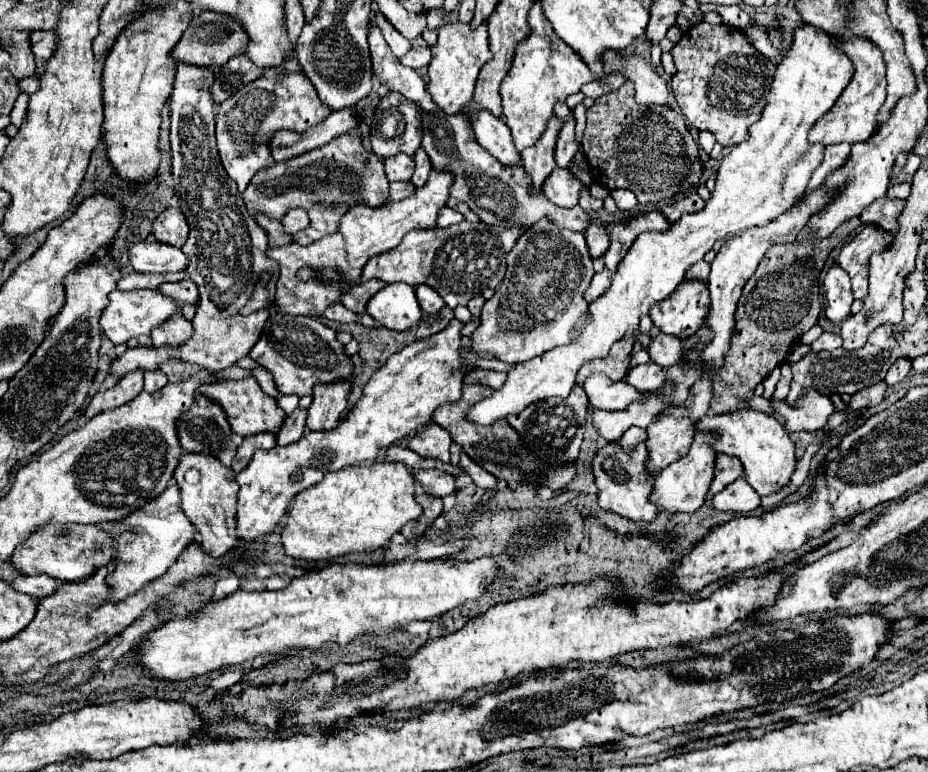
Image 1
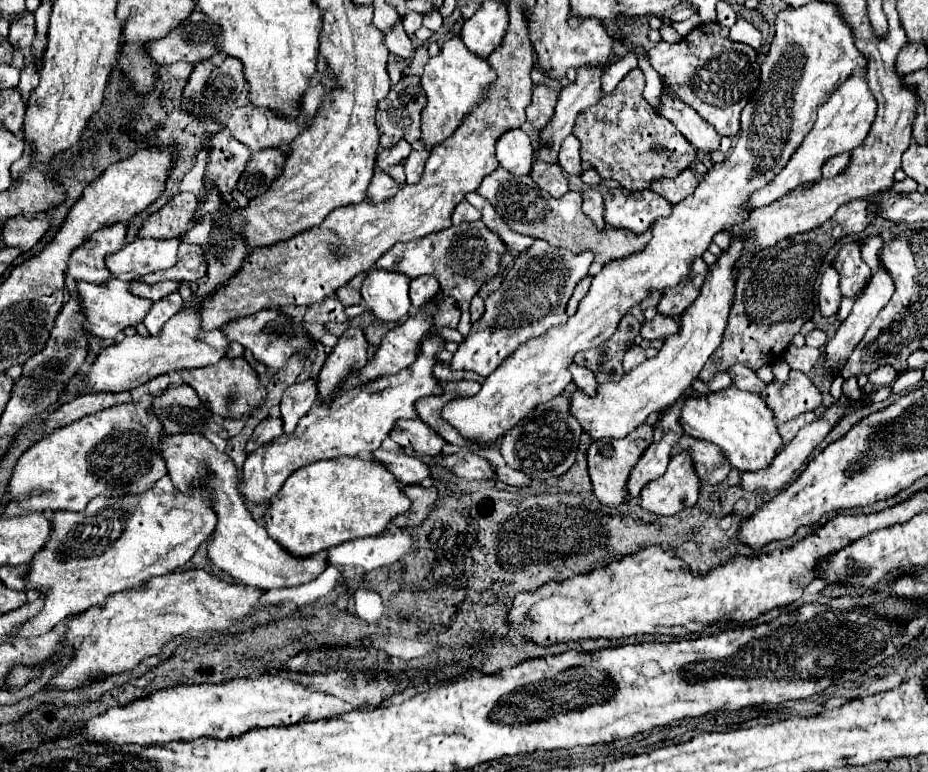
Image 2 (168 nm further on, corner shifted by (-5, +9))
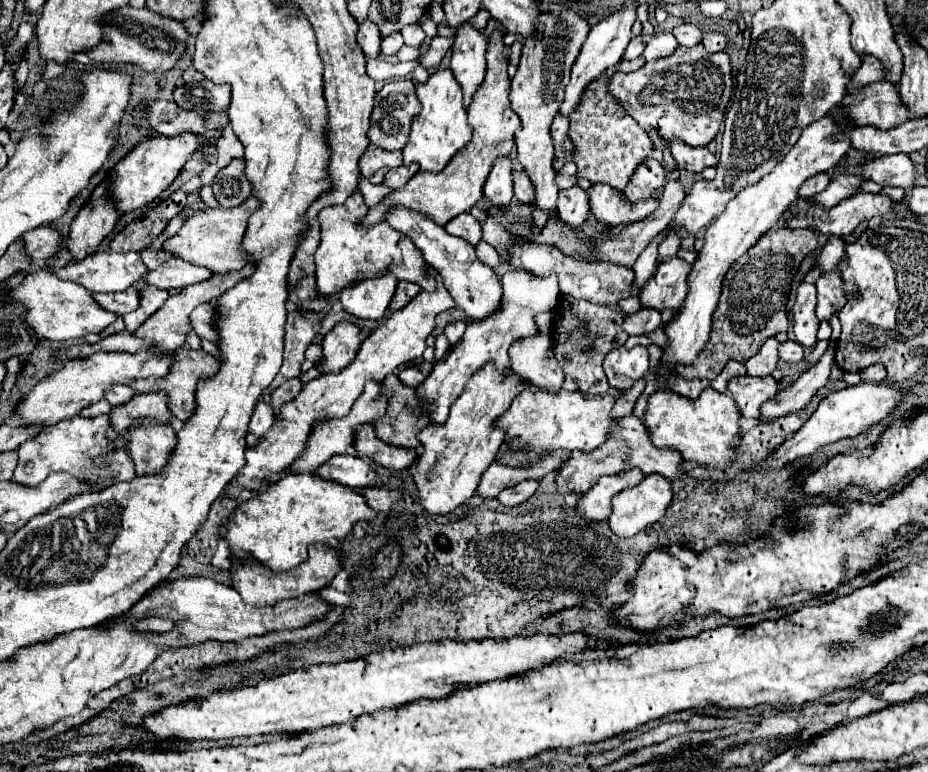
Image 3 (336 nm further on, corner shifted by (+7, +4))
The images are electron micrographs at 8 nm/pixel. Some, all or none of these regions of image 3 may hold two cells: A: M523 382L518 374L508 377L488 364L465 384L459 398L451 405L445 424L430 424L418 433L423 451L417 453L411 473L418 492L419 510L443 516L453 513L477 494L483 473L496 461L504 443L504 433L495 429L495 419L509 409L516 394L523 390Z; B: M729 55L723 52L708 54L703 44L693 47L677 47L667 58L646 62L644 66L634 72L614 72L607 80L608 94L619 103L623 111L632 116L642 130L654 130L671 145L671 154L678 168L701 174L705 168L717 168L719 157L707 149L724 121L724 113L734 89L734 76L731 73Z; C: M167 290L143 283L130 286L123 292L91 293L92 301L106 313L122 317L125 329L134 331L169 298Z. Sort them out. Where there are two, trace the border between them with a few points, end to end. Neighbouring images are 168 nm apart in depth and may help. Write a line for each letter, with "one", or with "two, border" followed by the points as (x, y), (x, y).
A: one
B: two, border (670, 143), (673, 140), (680, 140), (684, 144), (693, 147), (706, 147)
C: two, border (139, 286), (138, 305), (122, 317)

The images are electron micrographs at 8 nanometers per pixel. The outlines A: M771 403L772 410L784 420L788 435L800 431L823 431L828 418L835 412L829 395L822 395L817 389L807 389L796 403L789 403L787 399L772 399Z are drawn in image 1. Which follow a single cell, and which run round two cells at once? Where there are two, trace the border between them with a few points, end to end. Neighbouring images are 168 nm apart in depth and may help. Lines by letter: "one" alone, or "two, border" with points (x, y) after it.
A: one

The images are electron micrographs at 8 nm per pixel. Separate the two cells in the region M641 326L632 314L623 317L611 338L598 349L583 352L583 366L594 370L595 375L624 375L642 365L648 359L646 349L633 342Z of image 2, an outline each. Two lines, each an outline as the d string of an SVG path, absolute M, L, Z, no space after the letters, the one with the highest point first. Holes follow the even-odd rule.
M632 314L623 317L611 338L604 341L598 349L583 352L583 366L594 370L595 375L624 375L623 359L633 347L633 341L640 334L641 326Z
M633 344L633 347L627 351L625 354L625 358L623 359L623 370L624 373L629 373L638 367L638 365L642 365L644 361L647 361L647 355L645 355L646 349L640 347L640 345Z

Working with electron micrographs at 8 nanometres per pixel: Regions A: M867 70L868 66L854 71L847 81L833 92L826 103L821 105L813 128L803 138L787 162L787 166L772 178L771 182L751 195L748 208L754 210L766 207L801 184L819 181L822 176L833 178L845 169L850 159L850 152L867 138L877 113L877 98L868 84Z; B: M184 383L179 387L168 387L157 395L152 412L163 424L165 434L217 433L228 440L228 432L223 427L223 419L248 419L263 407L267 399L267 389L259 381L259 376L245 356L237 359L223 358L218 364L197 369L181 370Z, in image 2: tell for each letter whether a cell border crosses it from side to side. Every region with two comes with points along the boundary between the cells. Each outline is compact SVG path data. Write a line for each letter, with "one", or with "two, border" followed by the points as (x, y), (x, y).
A: two, border (849, 152), (843, 151), (831, 156), (821, 166), (822, 175)
B: two, border (184, 383), (188, 384), (195, 391), (198, 398), (222, 419)

